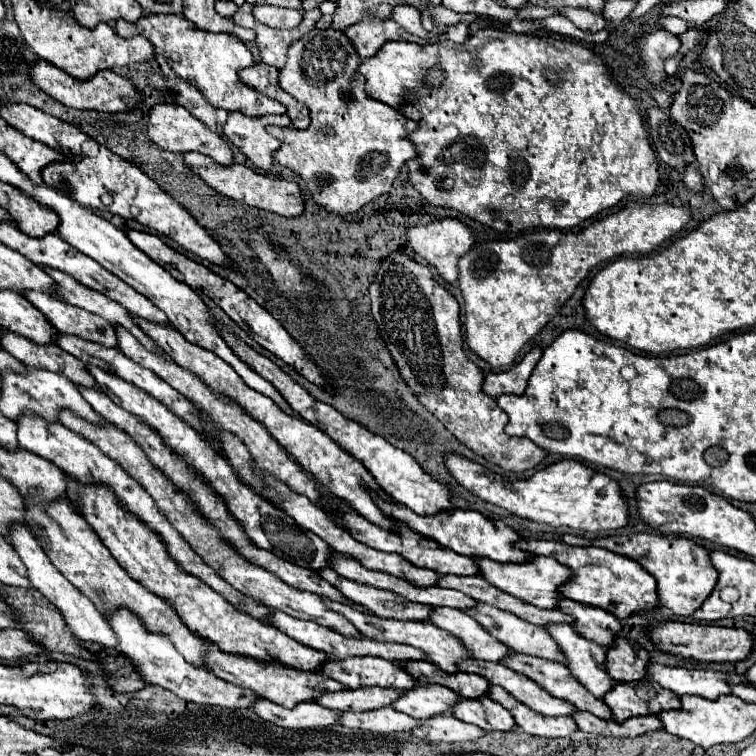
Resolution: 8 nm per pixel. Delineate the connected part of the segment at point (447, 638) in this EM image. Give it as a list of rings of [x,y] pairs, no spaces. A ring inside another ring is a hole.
[[[322,599],[322,603],[326,603],[326,607],[330,607],[332,611],[338,611],[340,615],[346,615],[346,619],[350,619],[350,623],[354,623],[354,627],[358,627],[358,631],[364,635],[364,637],[370,637],[370,639],[378,639],[378,641],[392,641],[392,643],[406,643],[406,645],[412,645],[416,649],[420,649],[426,659],[430,663],[434,663],[436,667],[440,667],[442,671],[448,671],[448,673],[456,673],[456,663],[460,659],[466,659],[468,653],[466,649],[462,647],[462,643],[452,637],[450,633],[434,627],[432,623],[402,623],[398,619],[382,619],[382,617],[376,617],[376,615],[362,615],[362,611],[346,605],[346,603],[338,603],[338,601],[332,601],[332,599]]]

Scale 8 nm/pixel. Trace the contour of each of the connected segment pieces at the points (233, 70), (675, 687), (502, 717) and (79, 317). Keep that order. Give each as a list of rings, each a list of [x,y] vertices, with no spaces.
[[[154,15],[142,17],[138,23],[140,35],[144,35],[158,51],[162,51],[168,59],[168,65],[174,69],[178,77],[194,85],[202,91],[208,103],[216,109],[224,109],[228,113],[240,111],[244,115],[272,115],[272,113],[286,113],[286,107],[276,99],[270,99],[258,91],[252,91],[246,83],[240,81],[238,71],[244,67],[254,65],[254,57],[248,47],[226,33],[212,33],[192,27],[192,23],[178,15]]]
[[[650,663],[646,675],[660,683],[662,687],[674,691],[676,695],[700,695],[704,699],[718,699],[718,695],[730,693],[728,683],[746,683],[742,675],[726,675],[718,671],[668,667],[660,663]]]
[[[486,695],[478,699],[462,699],[452,707],[452,713],[466,721],[474,723],[484,731],[510,731],[514,729],[514,717],[502,705],[494,703]]]
[[[22,291],[22,295],[44,313],[44,317],[62,333],[72,333],[82,339],[102,343],[106,347],[118,347],[114,327],[94,313],[64,303],[62,299],[44,291]]]

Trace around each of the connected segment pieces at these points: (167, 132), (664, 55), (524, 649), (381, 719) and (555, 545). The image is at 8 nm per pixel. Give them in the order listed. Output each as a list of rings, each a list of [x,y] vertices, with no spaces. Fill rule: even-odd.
[[[162,103],[162,105],[152,107],[150,119],[148,119],[148,137],[166,151],[174,151],[174,153],[200,151],[200,153],[212,157],[220,165],[230,165],[234,161],[234,153],[232,153],[230,145],[224,141],[224,137],[220,137],[216,131],[208,129],[202,121],[194,119],[194,115],[190,115],[190,111],[186,111],[182,105]]]
[[[658,29],[640,39],[640,57],[644,61],[642,69],[646,71],[646,79],[652,83],[664,81],[664,61],[678,53],[678,37]]]
[[[478,603],[478,607],[472,607],[466,613],[472,619],[478,619],[478,623],[482,623],[482,627],[486,627],[494,639],[506,643],[506,647],[516,653],[526,653],[550,661],[564,661],[560,647],[542,627],[534,627],[532,623],[518,619],[514,613],[484,603]]]
[[[380,707],[374,711],[344,711],[338,717],[338,723],[350,729],[364,729],[372,733],[394,733],[394,731],[410,731],[420,725],[418,719],[408,717],[406,713],[396,711],[394,707]]]
[[[524,539],[524,547],[532,555],[546,555],[552,559],[558,559],[558,563],[572,569],[572,577],[560,585],[560,595],[594,605],[600,609],[610,611],[618,619],[624,619],[636,611],[652,609],[656,607],[656,581],[646,573],[646,569],[640,567],[634,559],[628,559],[624,555],[612,553],[608,549],[598,547],[572,547],[560,541],[540,541],[540,539]]]

